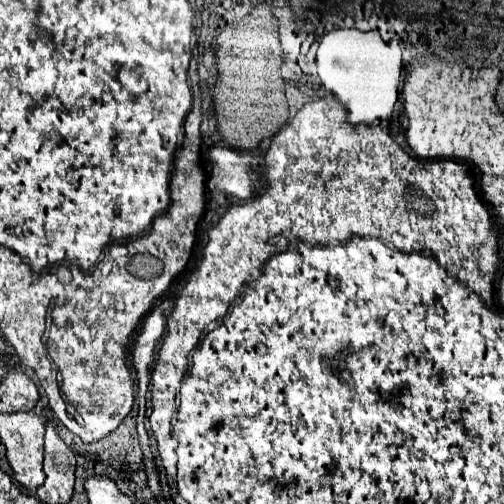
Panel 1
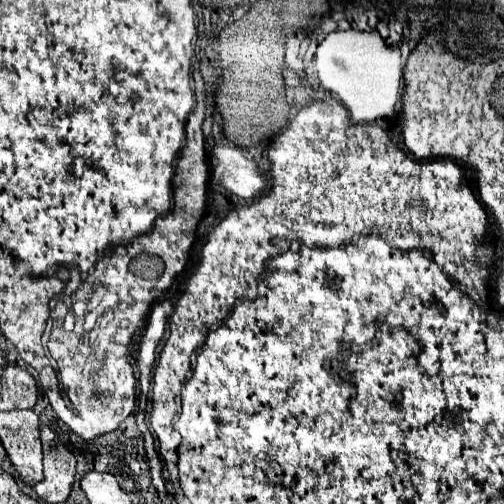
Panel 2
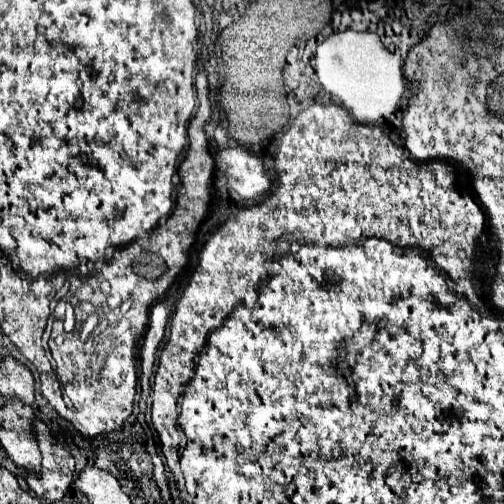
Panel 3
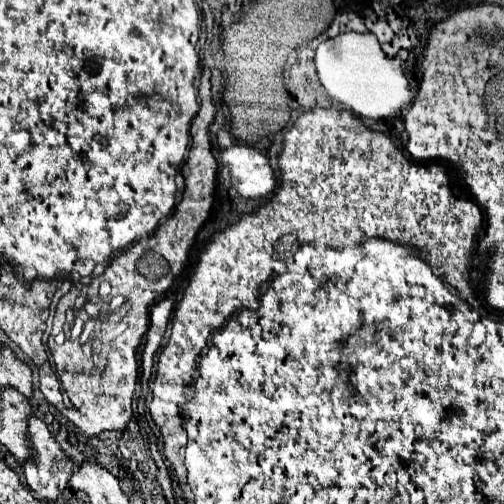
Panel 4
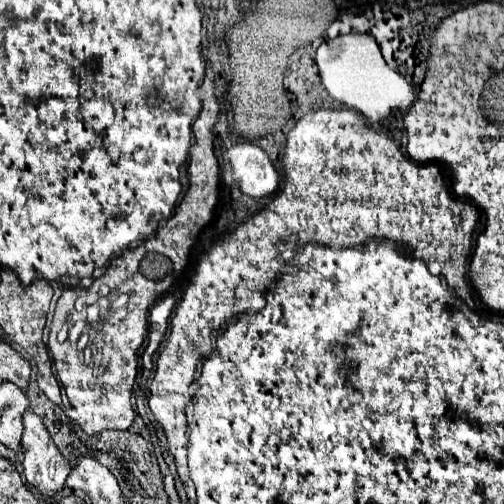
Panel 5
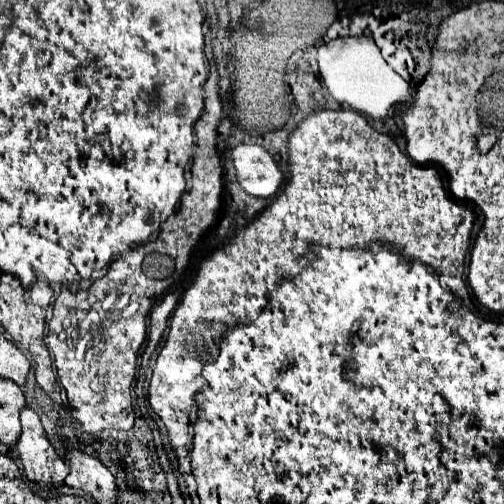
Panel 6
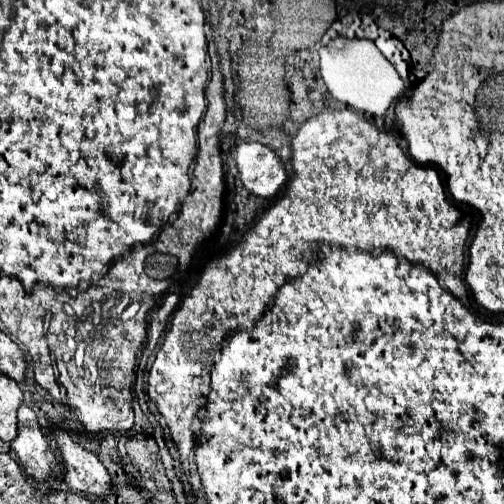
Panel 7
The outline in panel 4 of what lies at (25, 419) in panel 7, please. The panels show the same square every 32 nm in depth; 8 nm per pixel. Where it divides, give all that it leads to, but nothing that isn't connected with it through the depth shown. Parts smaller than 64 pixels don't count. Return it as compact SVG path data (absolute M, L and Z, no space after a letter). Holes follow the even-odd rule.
M36 416L28 418L28 440L36 448L38 458L24 464L26 482L38 498L56 500L74 474L74 462L58 446L46 424Z

